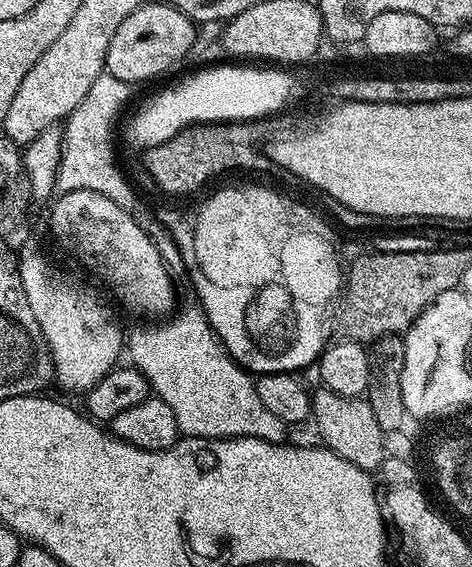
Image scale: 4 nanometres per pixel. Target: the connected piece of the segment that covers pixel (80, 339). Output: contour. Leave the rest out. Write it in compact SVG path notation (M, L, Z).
M19 248L18 262L26 301L30 301L34 321L38 321L44 340L48 343L48 349L52 352L55 386L60 386L64 391L87 393L95 383L102 381L102 377L106 377L108 371L117 366L119 359L116 358L122 355L122 348L126 343L125 332L120 332L119 325L112 320L111 313L104 308L103 301L94 292L87 291L80 283L75 283L66 272L59 271L38 248Z

